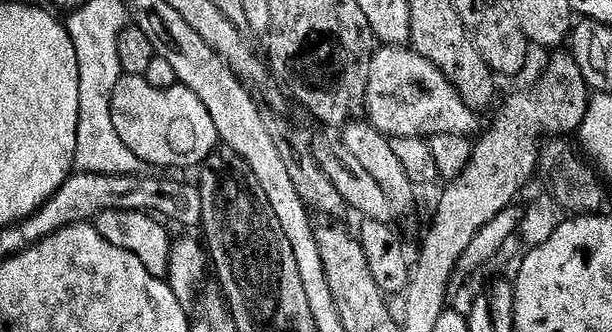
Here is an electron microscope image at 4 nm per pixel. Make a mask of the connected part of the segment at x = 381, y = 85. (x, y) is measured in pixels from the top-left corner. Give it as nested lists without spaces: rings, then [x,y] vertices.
[[[382,46],[376,50],[370,63],[366,105],[370,124],[390,138],[427,139],[433,134],[471,137],[481,127],[478,112],[465,107],[444,73],[433,62],[406,46]]]

